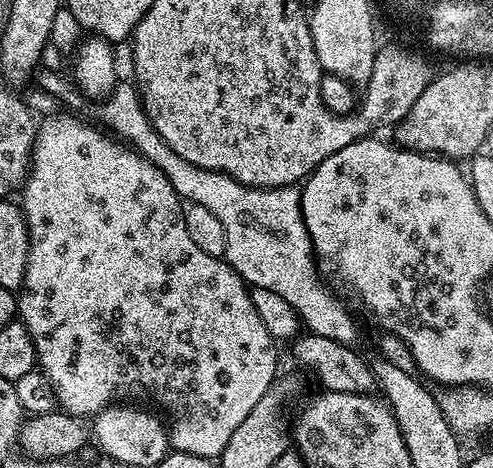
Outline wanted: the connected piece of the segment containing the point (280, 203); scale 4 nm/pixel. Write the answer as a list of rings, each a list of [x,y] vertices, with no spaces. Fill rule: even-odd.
[[[120,80],[99,106],[99,119],[106,130],[161,168],[181,199],[204,205],[216,214],[225,230],[225,261],[248,286],[268,289],[284,298],[310,334],[347,346],[356,344],[359,333],[350,313],[322,283],[312,241],[300,212],[298,186],[247,187],[219,171],[201,169],[178,157],[153,129],[144,113],[138,88],[132,82]]]

